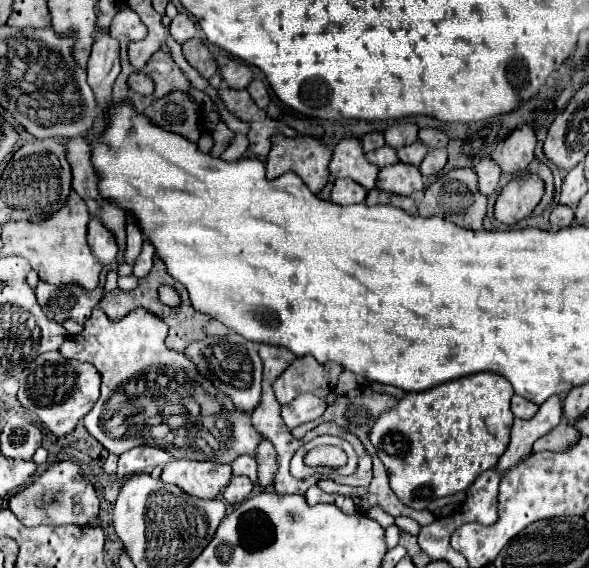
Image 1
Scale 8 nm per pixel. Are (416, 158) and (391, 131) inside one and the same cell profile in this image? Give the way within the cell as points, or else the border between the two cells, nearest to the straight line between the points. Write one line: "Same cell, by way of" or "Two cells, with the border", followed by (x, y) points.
Two cells, with the border (397, 149), (402, 148), (402, 146), (412, 145), (414, 142), (419, 141)

